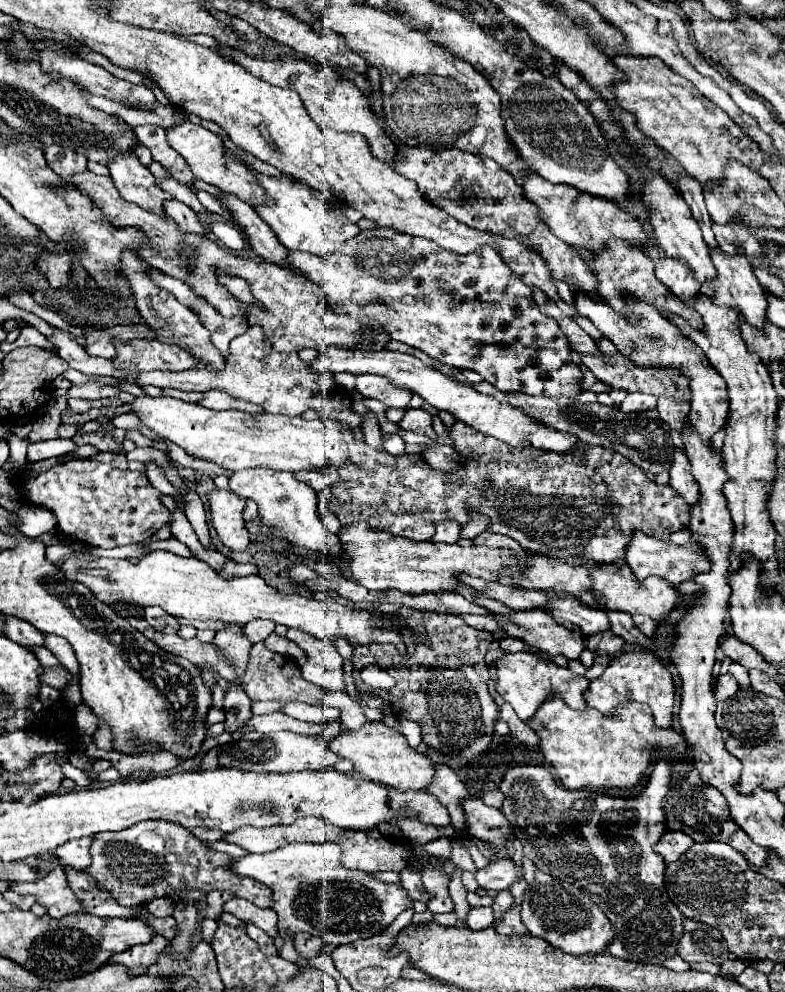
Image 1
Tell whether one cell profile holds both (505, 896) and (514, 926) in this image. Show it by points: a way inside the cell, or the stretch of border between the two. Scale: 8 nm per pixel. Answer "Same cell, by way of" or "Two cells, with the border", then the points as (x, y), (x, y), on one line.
Two cells, with the border (495, 922), (501, 922), (501, 920), (503, 919), (503, 914), (505, 914), (505, 912), (508, 912), (514, 905)

